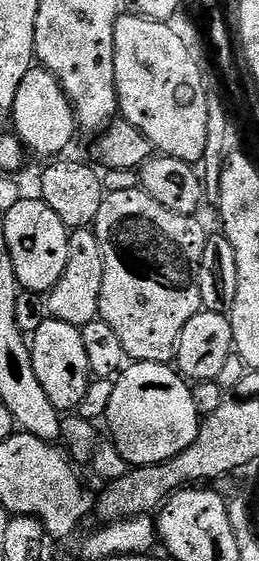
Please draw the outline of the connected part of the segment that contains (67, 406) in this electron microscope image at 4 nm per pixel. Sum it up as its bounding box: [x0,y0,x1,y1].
[29,318,91,414]

